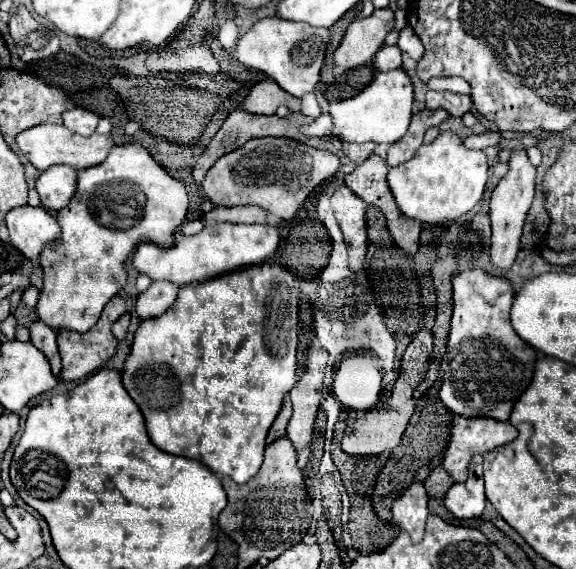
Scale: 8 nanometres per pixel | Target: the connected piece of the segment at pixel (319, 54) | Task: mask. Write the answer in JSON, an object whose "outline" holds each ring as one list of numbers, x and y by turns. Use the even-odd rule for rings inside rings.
{"outline":[[266,17,254,23,250,31,244,37,240,37,236,57,242,65,258,69,272,77,286,93,294,97,304,97,306,93,314,91,316,83,320,81,320,67,324,63,328,39,330,39,328,29,284,21,280,17]]}

